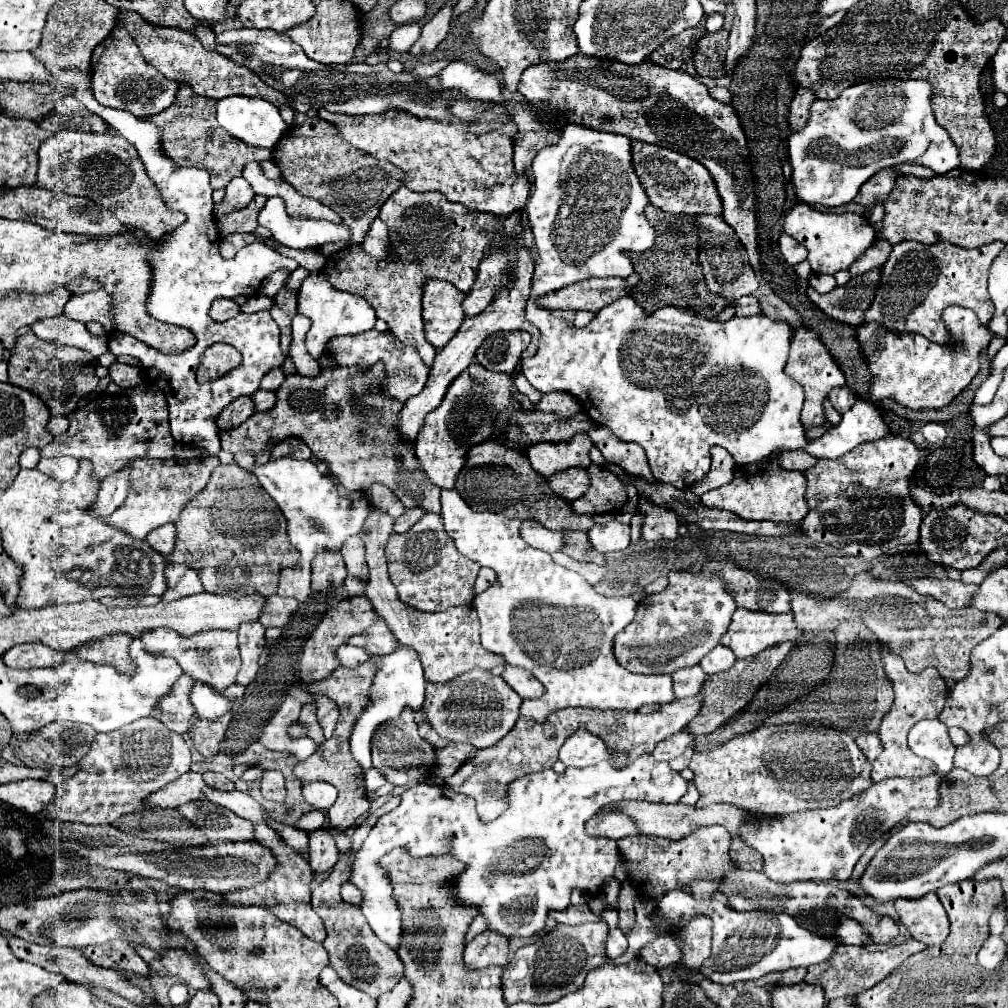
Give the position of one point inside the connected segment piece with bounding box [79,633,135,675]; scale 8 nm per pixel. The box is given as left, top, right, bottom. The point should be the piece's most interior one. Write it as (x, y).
(113, 650)

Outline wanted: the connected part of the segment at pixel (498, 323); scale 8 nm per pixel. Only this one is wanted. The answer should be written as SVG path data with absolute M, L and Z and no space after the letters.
M523 265L523 267L517 267L515 271L515 277L513 281L507 285L507 289L499 291L495 301L483 311L479 313L477 317L471 317L471 319L465 319L461 329L457 331L457 335L441 349L437 351L435 355L435 361L433 361L433 367L431 367L431 373L429 373L429 379L423 387L423 391L415 397L409 397L407 403L403 405L401 409L401 417L399 417L399 433L407 439L415 439L419 429L423 427L423 419L429 411L437 409L441 405L441 399L449 387L449 383L461 373L465 371L473 361L475 361L475 351L479 349L479 345L483 343L483 339L495 331L513 331L513 329L523 329L523 331L529 331L531 335L537 333L537 329L533 325L529 325L525 321L525 303L529 299L529 289L531 289L531 277L533 277L533 267L529 265Z

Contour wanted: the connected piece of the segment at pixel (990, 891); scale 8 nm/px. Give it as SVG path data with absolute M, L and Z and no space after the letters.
M968 879L939 888L937 895L951 923L951 933L949 933L947 941L941 943L941 955L947 957L947 951L949 951L951 947L955 947L955 955L953 955L953 957L977 955L979 947L983 945L983 939L987 939L987 927L989 927L991 911L995 911L999 905L1005 903L999 881L995 879L995 881L973 883L972 879Z

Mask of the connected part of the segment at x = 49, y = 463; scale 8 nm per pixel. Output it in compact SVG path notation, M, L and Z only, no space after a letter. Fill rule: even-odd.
M43 457L37 469L53 479L71 479L79 469L79 461L75 457Z

